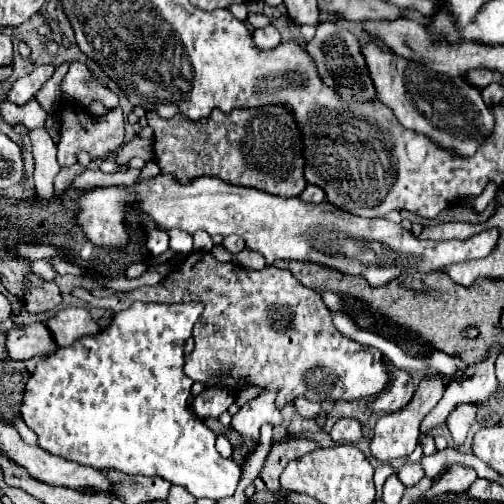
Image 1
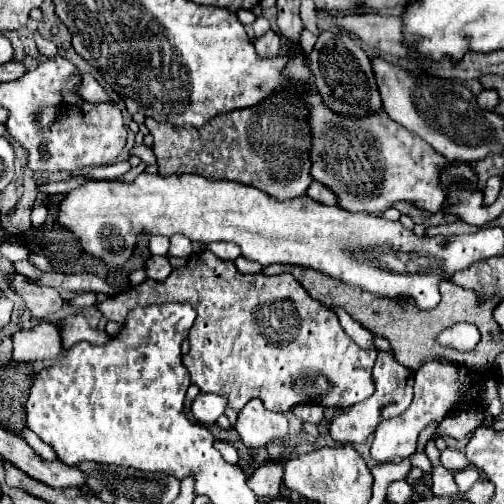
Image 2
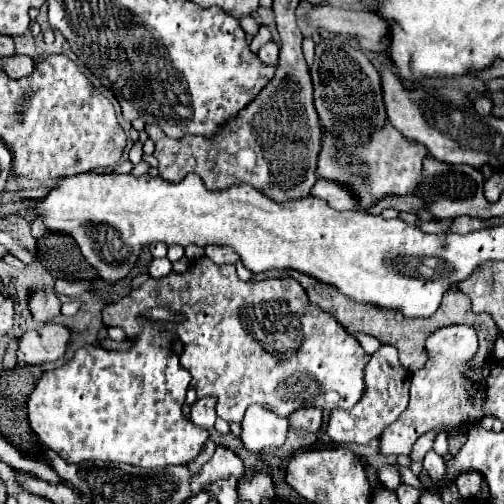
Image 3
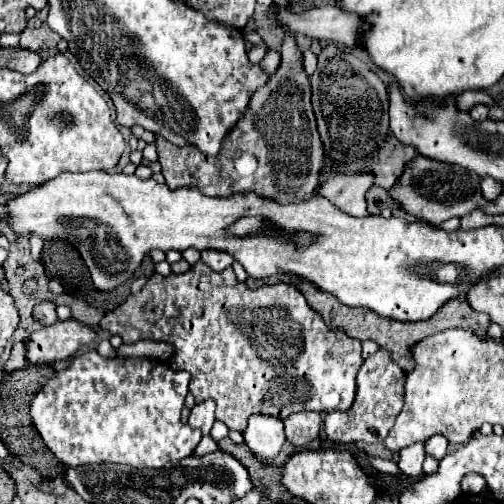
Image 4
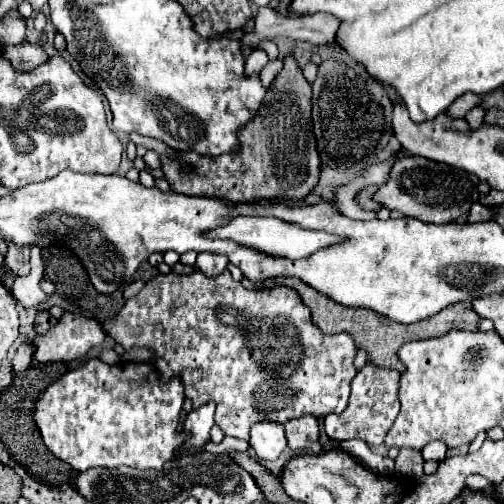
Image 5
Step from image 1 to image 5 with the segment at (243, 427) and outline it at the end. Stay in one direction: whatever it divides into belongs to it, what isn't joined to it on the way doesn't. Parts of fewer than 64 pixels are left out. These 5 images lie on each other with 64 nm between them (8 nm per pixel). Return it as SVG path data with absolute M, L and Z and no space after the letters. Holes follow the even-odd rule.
M260 422L250 428L250 448L264 462L276 460L286 448L286 436L282 424Z

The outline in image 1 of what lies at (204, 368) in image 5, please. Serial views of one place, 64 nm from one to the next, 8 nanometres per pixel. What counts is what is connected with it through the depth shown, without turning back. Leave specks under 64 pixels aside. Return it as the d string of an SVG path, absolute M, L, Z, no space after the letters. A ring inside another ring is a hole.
M196 250L192 252L178 270L170 272L156 286L142 286L132 292L112 294L108 298L94 298L86 288L74 288L72 294L80 300L86 300L92 306L100 306L112 310L114 314L126 310L134 302L202 302L204 312L200 320L194 324L194 340L196 348L186 358L184 372L196 380L206 384L208 388L220 384L222 374L234 372L237 376L236 393L250 384L264 384L268 390L278 390L276 406L282 408L286 402L296 396L308 396L314 402L322 402L322 398L330 396L332 400L366 400L374 394L380 394L388 384L388 370L382 360L380 350L372 346L362 346L346 336L342 336L330 318L326 304L322 302L318 292L300 284L288 270L280 270L276 266L262 270L246 270L232 262L220 262L210 252Z

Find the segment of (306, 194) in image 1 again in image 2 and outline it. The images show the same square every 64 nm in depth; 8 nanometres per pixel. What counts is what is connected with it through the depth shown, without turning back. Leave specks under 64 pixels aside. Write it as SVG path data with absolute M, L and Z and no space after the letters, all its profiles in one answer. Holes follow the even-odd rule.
M312 182L310 186L308 186L308 198L312 198L312 200L318 200L318 202L322 202L322 204L330 204L330 206L334 206L334 204L338 204L336 202L336 196L324 186L324 184L320 184L320 182Z

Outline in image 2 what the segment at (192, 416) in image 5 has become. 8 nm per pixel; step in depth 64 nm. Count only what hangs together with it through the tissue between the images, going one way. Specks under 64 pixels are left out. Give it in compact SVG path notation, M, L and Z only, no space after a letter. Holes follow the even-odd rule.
M200 392L196 396L196 400L192 402L192 414L202 424L214 424L218 420L218 416L224 414L224 404L228 404L228 400L224 400L224 396Z

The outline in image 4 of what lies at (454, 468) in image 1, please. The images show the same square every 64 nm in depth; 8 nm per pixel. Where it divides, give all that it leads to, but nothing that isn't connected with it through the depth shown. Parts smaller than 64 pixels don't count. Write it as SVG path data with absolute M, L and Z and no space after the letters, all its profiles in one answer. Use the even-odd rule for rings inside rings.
M474 472L460 482L460 488L462 488L462 494L482 494L486 490L486 484L484 484L484 478Z

